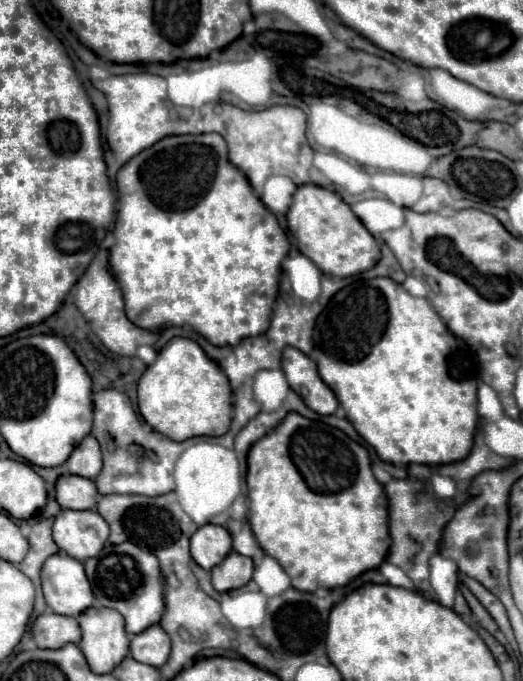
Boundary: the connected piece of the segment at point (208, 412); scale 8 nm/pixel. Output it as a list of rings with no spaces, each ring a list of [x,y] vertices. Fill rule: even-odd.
[[[172,338],[158,354],[158,360],[146,368],[137,386],[137,403],[142,418],[160,434],[174,442],[184,442],[194,436],[222,436],[230,428],[232,390],[224,372],[204,354],[204,350],[188,338]]]

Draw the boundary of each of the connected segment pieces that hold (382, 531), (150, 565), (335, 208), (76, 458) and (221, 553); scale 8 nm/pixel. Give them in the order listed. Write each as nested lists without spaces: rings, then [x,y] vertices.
[[[290,412],[270,434],[266,434],[264,438],[260,438],[258,442],[254,442],[248,450],[246,456],[246,464],[248,464],[248,472],[246,472],[246,484],[248,484],[248,498],[250,498],[250,514],[248,514],[248,522],[250,528],[258,540],[258,544],[262,546],[262,550],[272,556],[282,568],[284,572],[290,576],[292,586],[296,590],[302,592],[316,592],[316,588],[338,588],[338,586],[346,586],[350,580],[354,580],[356,576],[360,576],[366,570],[374,570],[378,568],[388,554],[390,548],[390,534],[388,534],[388,498],[384,494],[382,484],[374,478],[372,468],[370,468],[370,458],[364,446],[360,446],[358,442],[350,440],[342,430],[326,426],[322,422],[314,422],[308,420],[296,412]]]
[[[124,542],[120,546],[108,546],[98,556],[84,560],[86,576],[92,584],[92,592],[96,600],[106,606],[118,610],[126,620],[126,632],[140,634],[148,626],[160,622],[164,612],[162,598],[162,576],[158,558],[132,542]]]
[[[314,184],[300,186],[292,198],[286,220],[300,252],[328,276],[354,276],[372,268],[380,260],[380,248],[374,236],[368,234],[364,224],[352,214],[350,206],[332,190]]]
[[[86,436],[84,442],[80,442],[80,446],[76,446],[76,450],[70,454],[70,458],[66,460],[66,466],[70,474],[78,474],[94,480],[102,470],[102,454],[96,438]]]
[[[204,524],[190,538],[190,554],[198,566],[212,570],[218,566],[230,552],[232,538],[224,526]]]

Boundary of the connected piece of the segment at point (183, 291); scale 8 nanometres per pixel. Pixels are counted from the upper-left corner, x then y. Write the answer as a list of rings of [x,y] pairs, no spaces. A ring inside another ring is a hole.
[[[198,134],[198,136],[166,136],[158,140],[154,146],[142,150],[138,156],[134,156],[128,164],[124,164],[116,176],[116,188],[118,188],[118,216],[114,224],[114,246],[110,248],[110,260],[108,270],[120,284],[120,290],[124,294],[126,304],[126,316],[136,326],[148,330],[148,332],[160,332],[170,326],[192,326],[198,334],[202,334],[210,344],[214,346],[236,346],[242,338],[258,336],[268,330],[270,324],[270,312],[272,304],[278,292],[278,278],[280,278],[280,264],[286,258],[290,244],[286,238],[286,232],[280,228],[274,214],[260,202],[260,198],[254,194],[250,182],[236,170],[236,166],[228,160],[228,146],[220,134]]]

